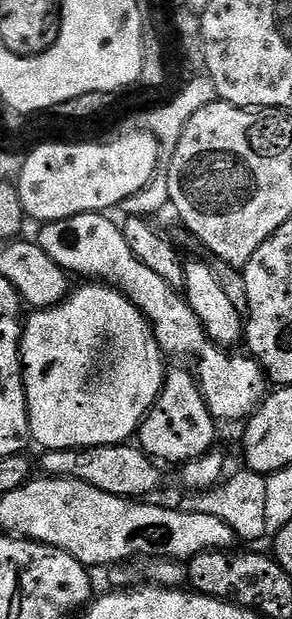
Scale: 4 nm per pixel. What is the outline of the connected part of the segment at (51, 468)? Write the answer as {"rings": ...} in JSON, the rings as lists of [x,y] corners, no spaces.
{"rings":[[[136,444],[91,446],[81,450],[44,450],[41,455],[40,466],[44,469],[41,471],[47,477],[82,480],[119,498],[144,500],[160,486],[161,467]]]}

